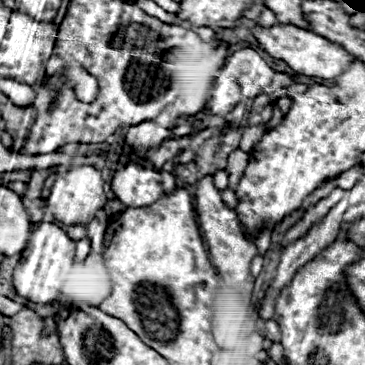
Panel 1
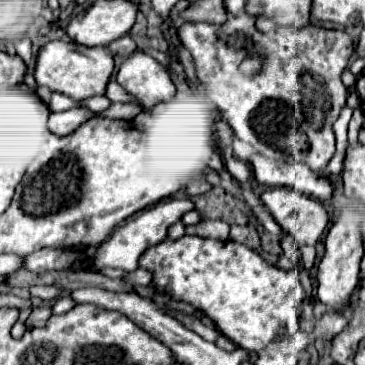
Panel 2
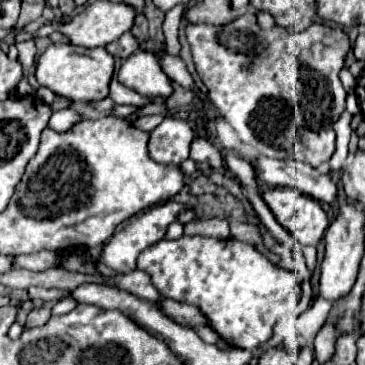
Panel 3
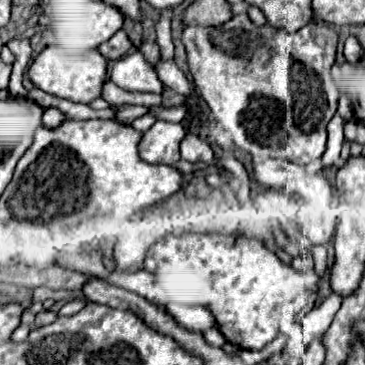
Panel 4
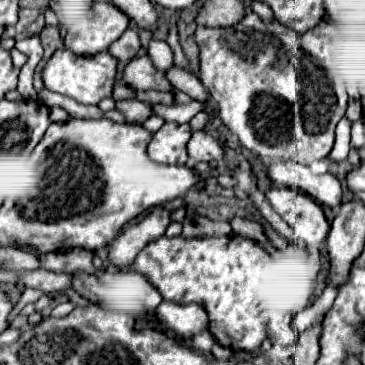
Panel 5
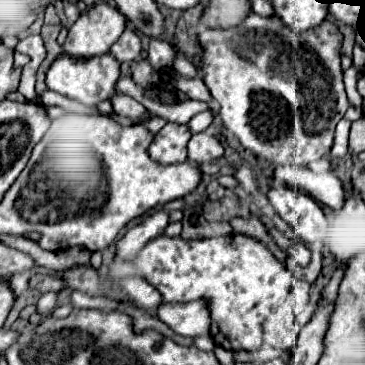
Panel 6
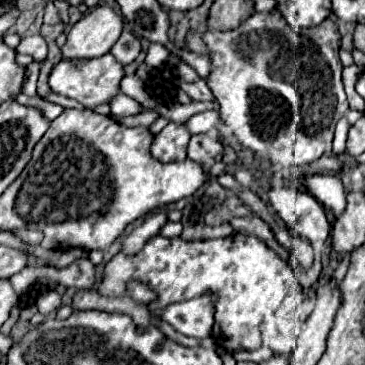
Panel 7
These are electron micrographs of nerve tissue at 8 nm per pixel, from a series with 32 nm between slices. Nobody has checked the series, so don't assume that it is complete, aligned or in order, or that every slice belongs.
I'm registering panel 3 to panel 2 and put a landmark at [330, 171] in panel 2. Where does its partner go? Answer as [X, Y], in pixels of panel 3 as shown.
[330, 171]

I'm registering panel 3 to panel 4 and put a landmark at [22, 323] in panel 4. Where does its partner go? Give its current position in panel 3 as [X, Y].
[14, 323]

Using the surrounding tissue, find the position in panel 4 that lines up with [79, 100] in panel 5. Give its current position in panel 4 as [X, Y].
[71, 100]

